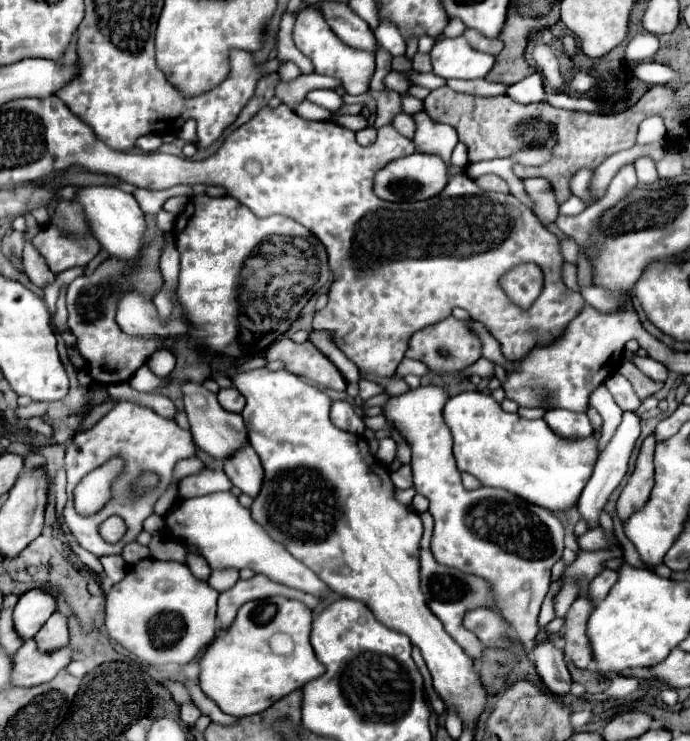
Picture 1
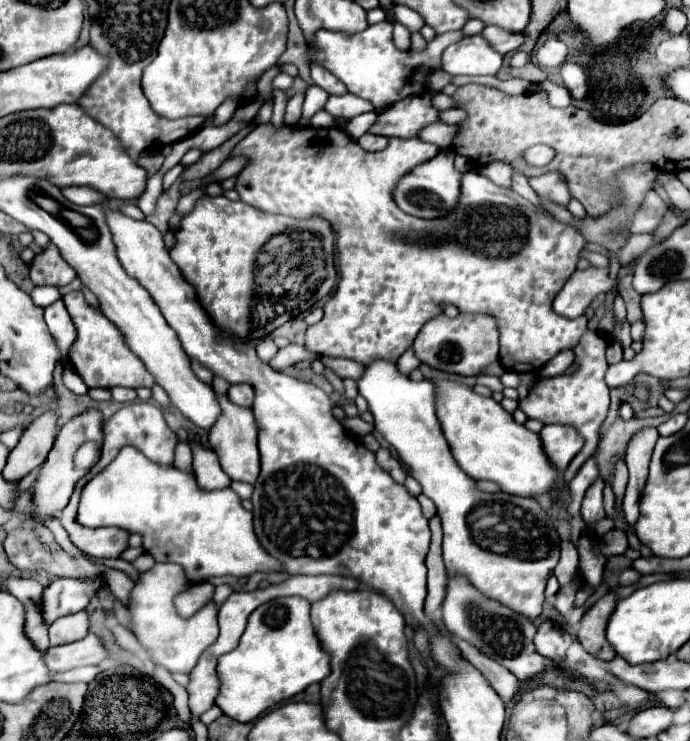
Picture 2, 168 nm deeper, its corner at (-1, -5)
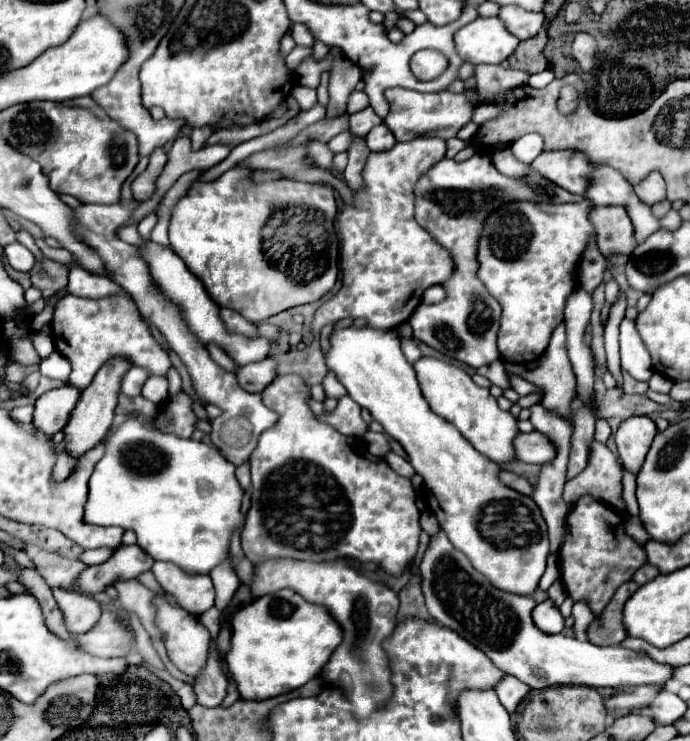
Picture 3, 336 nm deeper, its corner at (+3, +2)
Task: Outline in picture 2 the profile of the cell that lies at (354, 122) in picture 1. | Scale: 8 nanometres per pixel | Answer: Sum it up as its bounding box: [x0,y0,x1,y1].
[369,92,439,138]

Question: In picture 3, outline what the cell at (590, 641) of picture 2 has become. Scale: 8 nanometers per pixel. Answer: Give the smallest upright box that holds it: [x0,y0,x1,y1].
[587,581,639,645]

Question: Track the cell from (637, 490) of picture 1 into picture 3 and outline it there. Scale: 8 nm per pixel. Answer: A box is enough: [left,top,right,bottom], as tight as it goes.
[615,415,657,473]

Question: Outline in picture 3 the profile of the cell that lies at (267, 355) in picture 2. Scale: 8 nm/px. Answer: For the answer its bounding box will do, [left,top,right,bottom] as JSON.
[219,309,257,337]

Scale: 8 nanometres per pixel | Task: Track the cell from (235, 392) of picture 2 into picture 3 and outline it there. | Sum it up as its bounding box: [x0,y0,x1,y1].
[237,357,277,393]

